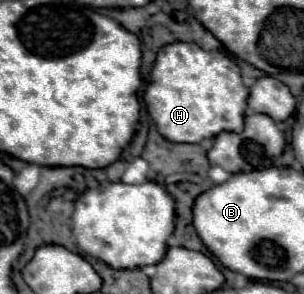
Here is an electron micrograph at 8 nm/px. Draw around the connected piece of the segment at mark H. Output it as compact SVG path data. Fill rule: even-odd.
M170 43L158 51L150 83L144 93L144 101L150 117L154 119L158 133L172 143L200 143L202 139L214 139L222 131L240 133L244 127L248 87L242 83L240 67L224 51L204 51L196 43Z

